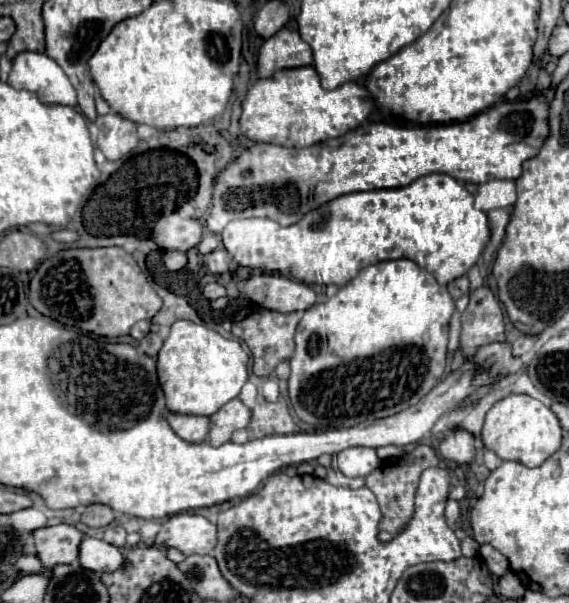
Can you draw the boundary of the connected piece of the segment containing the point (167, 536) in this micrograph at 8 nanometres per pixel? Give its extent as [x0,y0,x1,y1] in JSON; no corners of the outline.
[157,513,217,555]

